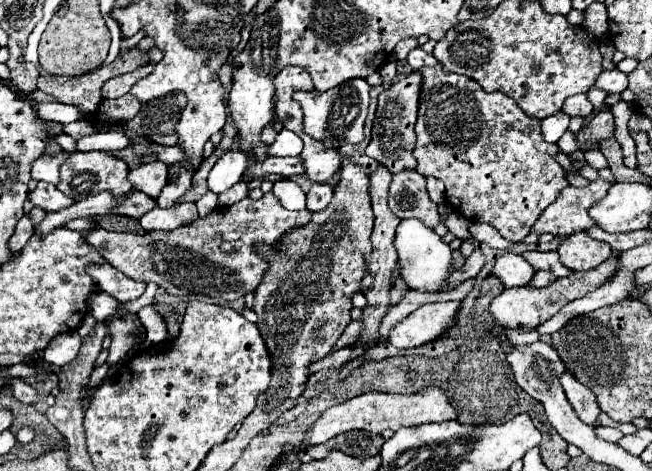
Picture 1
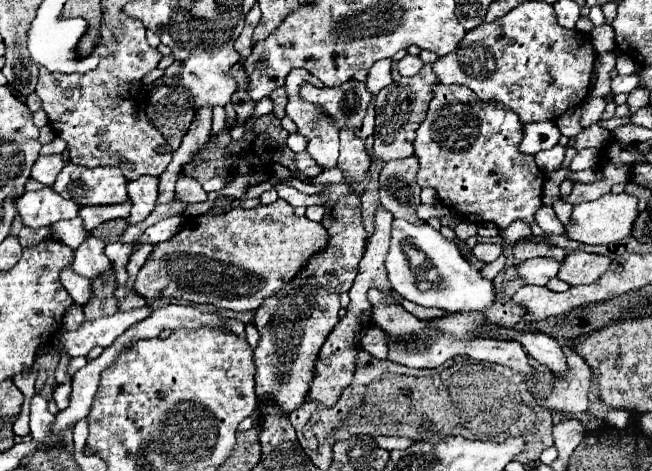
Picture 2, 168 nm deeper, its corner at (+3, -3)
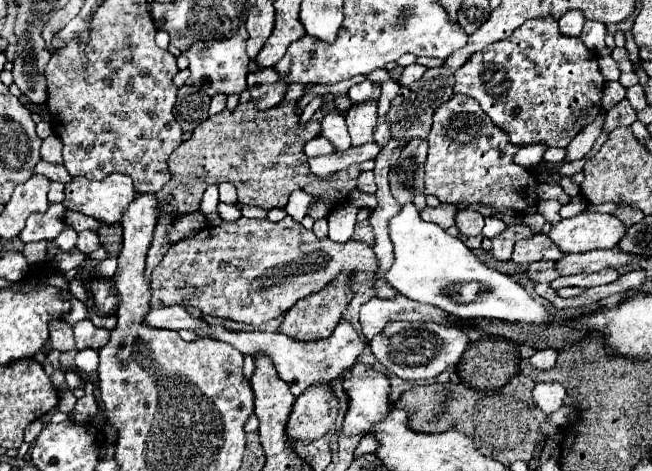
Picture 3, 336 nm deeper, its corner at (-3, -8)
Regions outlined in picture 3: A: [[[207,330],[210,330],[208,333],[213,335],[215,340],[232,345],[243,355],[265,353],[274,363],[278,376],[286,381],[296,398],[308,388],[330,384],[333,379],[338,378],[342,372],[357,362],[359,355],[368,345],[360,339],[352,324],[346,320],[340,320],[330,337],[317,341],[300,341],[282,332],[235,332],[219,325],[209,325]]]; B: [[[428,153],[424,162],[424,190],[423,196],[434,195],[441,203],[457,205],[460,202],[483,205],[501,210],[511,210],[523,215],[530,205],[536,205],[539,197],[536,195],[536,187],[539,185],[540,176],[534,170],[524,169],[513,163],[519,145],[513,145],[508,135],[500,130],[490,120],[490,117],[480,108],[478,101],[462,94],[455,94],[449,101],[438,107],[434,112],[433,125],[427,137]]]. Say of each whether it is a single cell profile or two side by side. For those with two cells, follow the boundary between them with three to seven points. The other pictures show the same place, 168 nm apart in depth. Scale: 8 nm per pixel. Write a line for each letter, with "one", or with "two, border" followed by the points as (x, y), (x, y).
A: one
B: one

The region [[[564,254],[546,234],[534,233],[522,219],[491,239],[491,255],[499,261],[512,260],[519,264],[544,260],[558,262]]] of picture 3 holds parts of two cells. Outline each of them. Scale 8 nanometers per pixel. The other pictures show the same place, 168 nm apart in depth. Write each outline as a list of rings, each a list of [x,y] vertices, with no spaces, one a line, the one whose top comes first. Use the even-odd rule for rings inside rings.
[[[519,219],[514,225],[508,225],[500,235],[491,239],[491,255],[499,261],[511,260],[514,244],[522,239],[530,239],[537,233]]]
[[[538,233],[530,239],[522,239],[514,244],[511,260],[519,264],[532,264],[540,261],[558,262],[565,253],[548,239],[544,233]]]

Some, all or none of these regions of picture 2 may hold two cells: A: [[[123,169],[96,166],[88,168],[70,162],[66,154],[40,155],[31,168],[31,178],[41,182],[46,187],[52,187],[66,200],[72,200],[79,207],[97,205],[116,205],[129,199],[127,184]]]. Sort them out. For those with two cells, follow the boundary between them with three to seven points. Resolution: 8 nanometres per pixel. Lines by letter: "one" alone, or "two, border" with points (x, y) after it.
A: two, border (68, 160), (56, 175), (52, 186)

